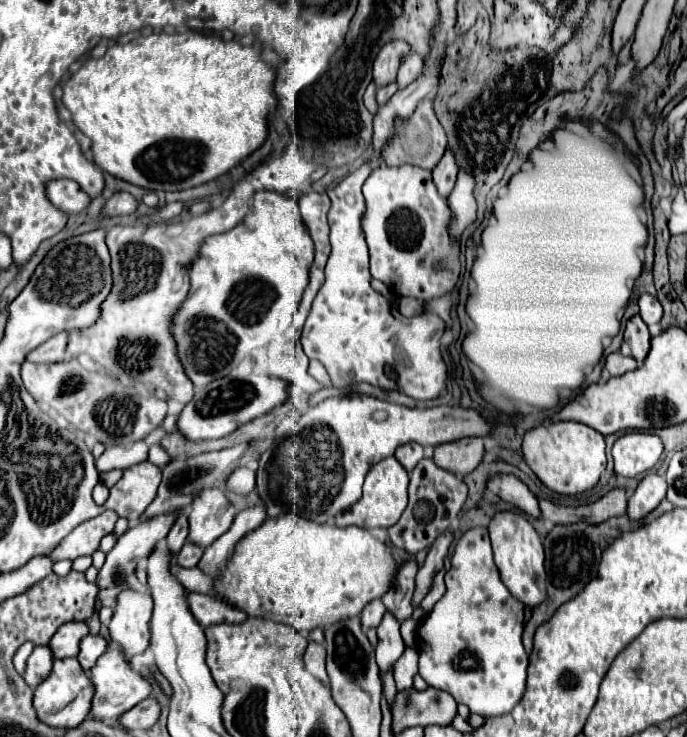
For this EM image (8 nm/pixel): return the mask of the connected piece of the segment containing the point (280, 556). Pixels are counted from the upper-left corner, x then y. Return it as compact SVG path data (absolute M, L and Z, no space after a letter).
M286 513L278 519L266 519L262 527L240 541L232 559L228 561L228 567L222 571L222 577L214 581L214 591L248 615L288 623L298 633L310 633L316 627L324 629L342 619L360 617L362 609L370 601L382 599L390 587L394 587L396 573L396 559L382 541L370 535L370 531L354 525L346 529L334 525L316 525L294 513Z

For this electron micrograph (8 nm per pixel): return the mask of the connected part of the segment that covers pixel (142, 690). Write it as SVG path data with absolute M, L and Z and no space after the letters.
M112 641L108 645L106 655L102 655L102 659L98 659L98 663L90 669L90 677L94 677L96 685L92 715L98 715L100 719L118 719L152 695L152 681L148 677L142 677L140 671L134 671L132 665L126 661L124 651Z

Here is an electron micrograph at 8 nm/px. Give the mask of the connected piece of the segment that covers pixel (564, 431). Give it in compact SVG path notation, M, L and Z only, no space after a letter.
M556 421L542 423L524 435L522 443L524 461L534 475L550 489L560 495L578 495L596 487L602 469L606 469L604 437L584 423Z

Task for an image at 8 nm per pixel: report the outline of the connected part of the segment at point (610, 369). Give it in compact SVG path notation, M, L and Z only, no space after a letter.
M618 351L616 353L610 353L606 357L606 363L604 363L604 369L602 369L602 379L608 381L610 377L618 377L618 375L624 375L632 369L636 369L638 363L632 359L632 357L624 357L620 355Z

